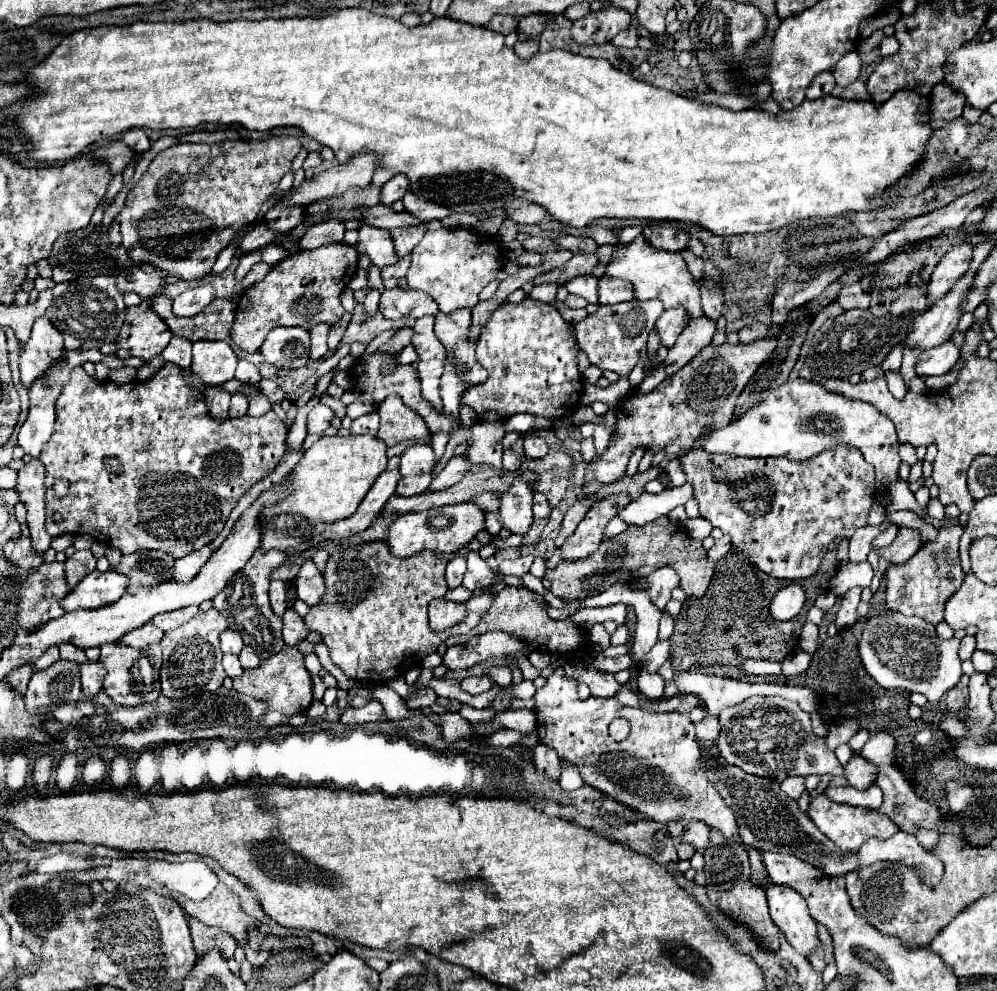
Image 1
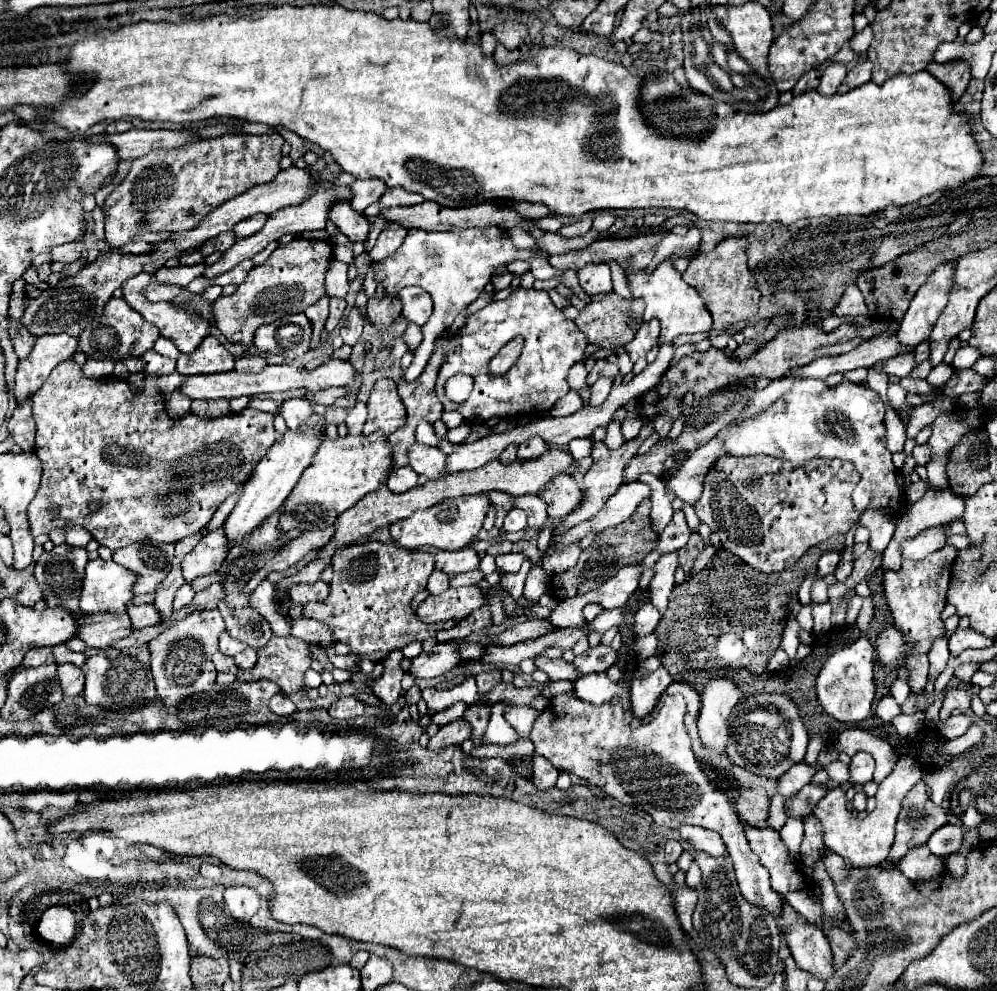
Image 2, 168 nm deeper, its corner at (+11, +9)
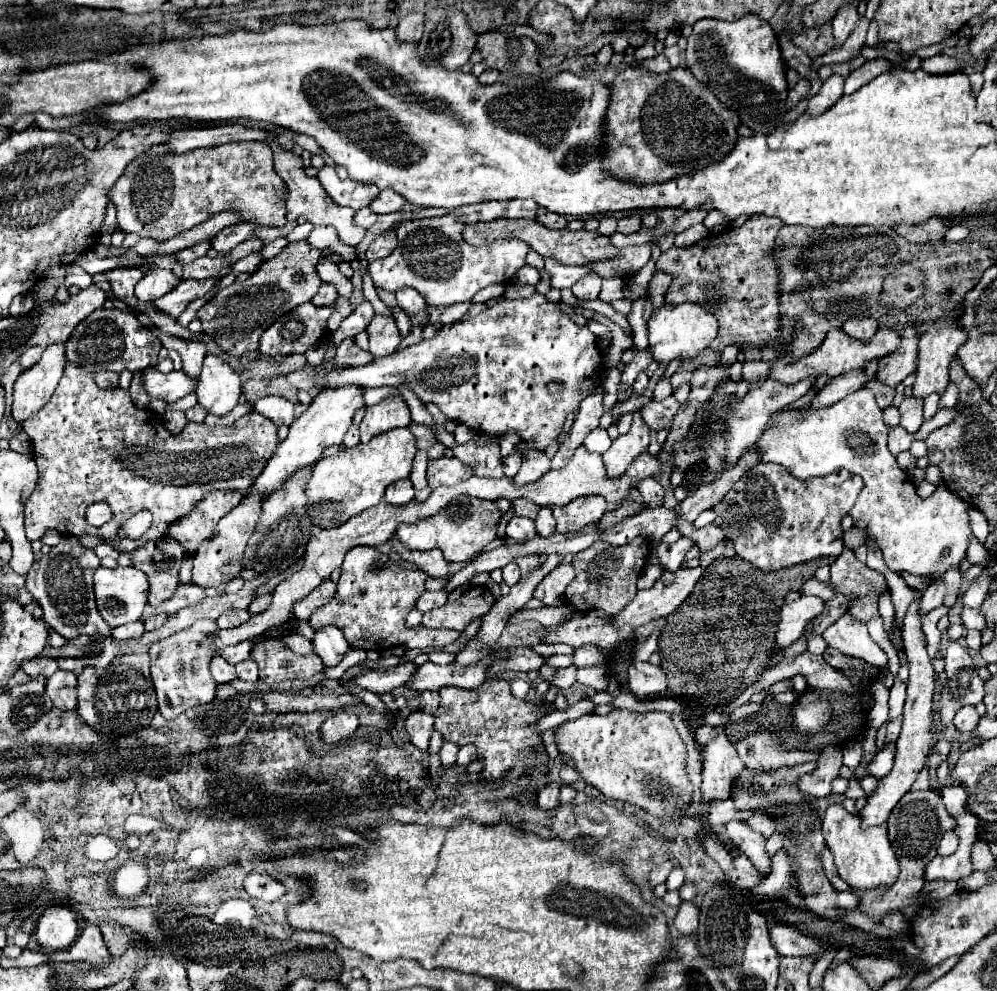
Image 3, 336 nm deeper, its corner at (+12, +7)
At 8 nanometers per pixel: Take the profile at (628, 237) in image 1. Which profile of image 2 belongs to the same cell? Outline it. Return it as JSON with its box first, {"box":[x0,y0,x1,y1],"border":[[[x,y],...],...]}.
{"box":[608,261,633,299],"border":[[[610,261],[608,265],[611,269],[612,281],[613,281],[613,291],[615,293],[620,293],[626,299],[632,299],[633,296],[628,288],[626,276],[623,270],[620,268],[620,265],[617,262]]]}

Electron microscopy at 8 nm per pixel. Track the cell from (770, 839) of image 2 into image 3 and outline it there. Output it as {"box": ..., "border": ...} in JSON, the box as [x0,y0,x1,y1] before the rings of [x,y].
{"box":[725,820,771,876],"border":[[[739,820],[727,822],[725,832],[727,832],[727,838],[731,840],[731,844],[735,844],[741,852],[745,852],[747,858],[753,862],[753,866],[763,876],[767,876],[771,872],[771,856],[765,850],[765,844],[767,844],[765,836],[751,830],[745,822],[739,822]]]}

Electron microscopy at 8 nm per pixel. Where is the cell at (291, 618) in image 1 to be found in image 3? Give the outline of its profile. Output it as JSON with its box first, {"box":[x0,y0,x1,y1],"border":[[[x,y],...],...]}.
{"box":[311,626,349,666],"border":[[[323,626],[315,630],[311,644],[313,644],[313,652],[323,660],[325,666],[337,666],[343,660],[345,652],[349,650],[343,632],[335,626]]]}

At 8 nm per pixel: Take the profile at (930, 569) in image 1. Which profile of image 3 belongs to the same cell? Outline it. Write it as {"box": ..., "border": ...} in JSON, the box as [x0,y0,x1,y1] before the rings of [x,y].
{"box":[861,588,935,828],"border":[[[913,588],[915,600],[909,604],[907,614],[903,618],[903,626],[901,626],[901,634],[903,634],[903,650],[907,654],[909,660],[909,682],[907,682],[907,698],[905,698],[905,710],[903,710],[903,730],[897,738],[897,752],[895,752],[895,766],[893,770],[881,780],[877,792],[873,796],[867,798],[865,808],[861,810],[861,818],[863,818],[863,828],[869,826],[877,826],[883,824],[889,816],[889,812],[893,810],[893,806],[901,800],[901,796],[905,792],[911,790],[911,784],[915,782],[919,770],[925,764],[925,756],[929,754],[929,746],[931,746],[931,716],[933,716],[933,708],[931,708],[931,696],[933,696],[933,688],[935,688],[935,678],[933,678],[933,664],[931,658],[927,654],[927,642],[925,642],[925,634],[923,634],[923,614],[919,612],[921,608],[921,596],[923,592]]]}

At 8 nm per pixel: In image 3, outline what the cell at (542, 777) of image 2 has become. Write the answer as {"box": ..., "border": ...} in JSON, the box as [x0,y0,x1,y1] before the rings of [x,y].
{"box":[537,782,559,810],"border":[[[549,782],[545,788],[541,788],[539,796],[537,796],[537,804],[545,810],[551,810],[559,804],[559,784],[557,782]]]}

